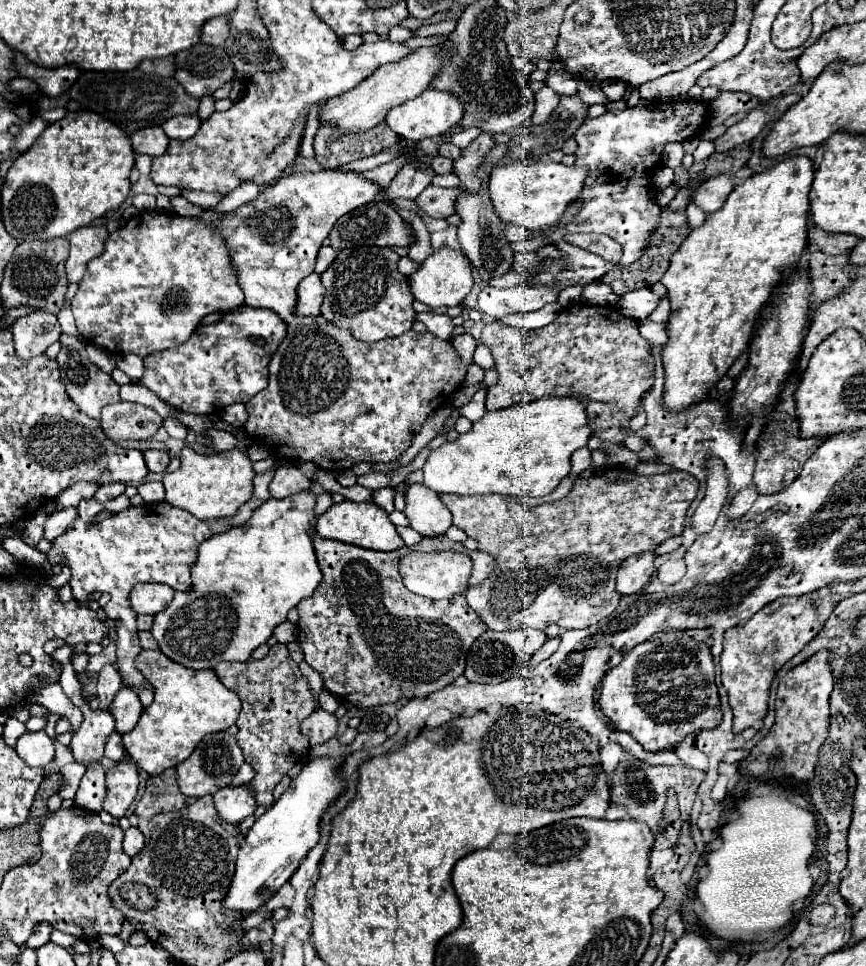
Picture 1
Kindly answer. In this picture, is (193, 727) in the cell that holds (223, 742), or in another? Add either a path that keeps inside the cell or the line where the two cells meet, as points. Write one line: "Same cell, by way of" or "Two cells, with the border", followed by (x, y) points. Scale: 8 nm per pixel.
Two cells, with the border (176, 768), (179, 763), (186, 761), (189, 755), (193, 754), (195, 747), (201, 742), (201, 739), (204, 739), (208, 734), (226, 731)

